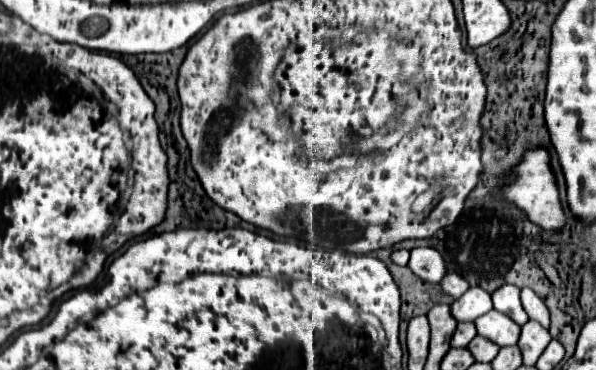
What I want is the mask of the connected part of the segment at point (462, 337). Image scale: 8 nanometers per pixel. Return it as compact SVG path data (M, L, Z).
M458 323L456 331L454 331L454 335L452 335L450 345L452 345L452 347L466 347L474 337L476 337L476 327L474 327L474 323Z

